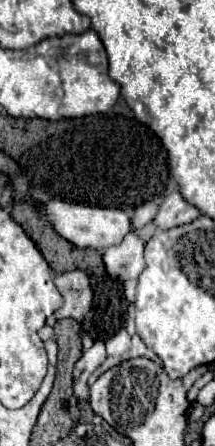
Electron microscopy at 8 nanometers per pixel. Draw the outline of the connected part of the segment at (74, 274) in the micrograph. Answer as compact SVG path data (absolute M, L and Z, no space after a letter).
M71 270L71 272L57 274L55 286L59 288L65 302L57 312L53 312L47 318L47 324L53 326L55 320L61 320L61 318L83 320L89 314L91 300L93 300L93 292L91 292L87 274L83 270Z

